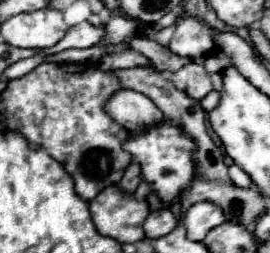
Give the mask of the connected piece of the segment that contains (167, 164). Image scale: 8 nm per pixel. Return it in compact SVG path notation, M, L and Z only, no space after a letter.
M168 120L150 126L142 134L132 134L128 142L124 142L124 150L132 154L132 162L142 166L142 178L152 184L154 192L168 204L178 198L186 188L190 188L194 178L194 142Z

